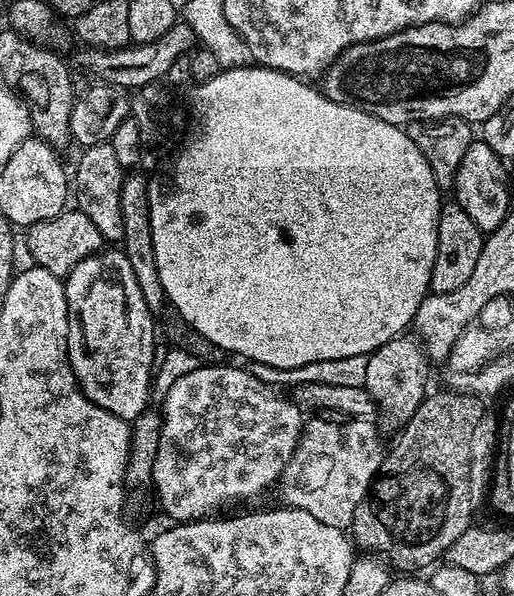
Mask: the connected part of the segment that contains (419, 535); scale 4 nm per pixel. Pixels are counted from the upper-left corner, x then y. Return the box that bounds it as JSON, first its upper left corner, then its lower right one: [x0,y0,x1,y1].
[350,391,498,575]

